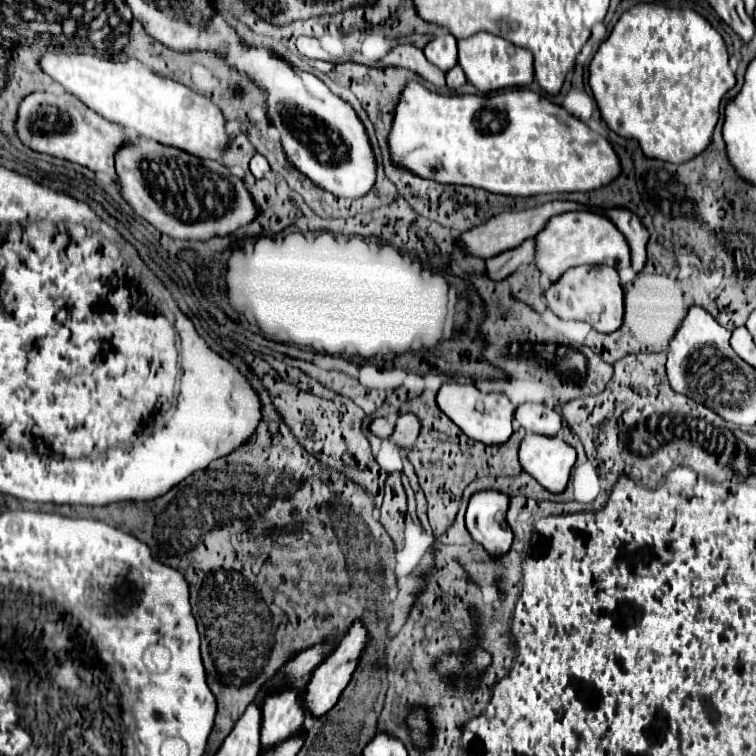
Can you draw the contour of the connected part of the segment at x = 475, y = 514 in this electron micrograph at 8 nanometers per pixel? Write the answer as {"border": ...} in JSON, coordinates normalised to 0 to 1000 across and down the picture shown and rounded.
{"border":[[[635,648],[624,653],[616,675],[619,704],[651,735],[669,733],[677,720],[677,704],[669,693],[672,667],[675,659],[667,651]]]}

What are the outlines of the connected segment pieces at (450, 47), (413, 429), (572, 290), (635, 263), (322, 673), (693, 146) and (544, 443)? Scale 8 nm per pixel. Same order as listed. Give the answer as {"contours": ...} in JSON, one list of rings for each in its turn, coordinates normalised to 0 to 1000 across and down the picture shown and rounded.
{"contours":[[[[587,45],[579,48],[574,53],[569,53],[561,63],[563,77],[579,87],[585,95],[595,93],[598,87],[603,87],[606,82],[606,66],[603,66],[603,50],[598,45]]],[[[537,545],[537,548],[529,548],[526,553],[526,561],[524,561],[524,569],[519,574],[519,585],[529,593],[545,593],[545,587],[550,585],[553,574],[556,574],[556,553],[545,545]]],[[[762,352],[759,357],[751,357],[741,368],[741,373],[730,376],[720,394],[725,399],[725,407],[743,423],[767,423],[799,442],[815,439],[823,431],[825,389],[817,360],[810,352]]],[[[836,283],[836,325],[833,325],[836,341],[833,341],[833,349],[836,349],[839,360],[847,360],[852,354],[854,323],[857,323],[857,304],[849,299],[847,288],[841,283]]],[[[468,823],[460,833],[460,839],[450,847],[450,852],[444,854],[444,860],[415,886],[407,907],[405,907],[405,915],[402,915],[402,931],[407,937],[407,942],[413,947],[426,947],[431,944],[444,929],[447,929],[447,921],[452,918],[452,913],[460,907],[474,876],[476,876],[476,865],[479,860],[484,857],[484,852],[489,849],[489,839],[487,839],[487,831],[479,825],[479,823]]],[[[841,5],[823,19],[807,48],[794,58],[780,82],[778,108],[810,175],[828,185],[841,185],[854,209],[899,217],[926,206],[939,193],[952,135],[971,116],[974,103],[963,87],[963,66],[955,48],[923,16],[873,5]]],[[[696,574],[688,595],[685,611],[696,627],[701,627],[725,651],[746,651],[754,622],[762,611],[762,598],[743,579],[722,579],[712,574]]]]}

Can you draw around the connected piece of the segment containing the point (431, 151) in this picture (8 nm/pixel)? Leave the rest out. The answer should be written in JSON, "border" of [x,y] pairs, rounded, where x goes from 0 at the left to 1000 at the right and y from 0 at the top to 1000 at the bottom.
{"border":[[[553,108],[534,114],[529,135],[521,146],[519,169],[513,177],[519,217],[556,235],[582,243],[608,243],[638,249],[669,259],[709,259],[735,254],[780,254],[807,243],[820,230],[820,214],[807,188],[783,175],[772,161],[751,151],[714,124],[685,116],[659,124],[603,124],[585,127],[569,122]]]}

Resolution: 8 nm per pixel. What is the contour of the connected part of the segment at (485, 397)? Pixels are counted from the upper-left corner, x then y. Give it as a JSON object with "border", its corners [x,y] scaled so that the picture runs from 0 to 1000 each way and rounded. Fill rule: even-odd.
{"border":[[[587,508],[579,519],[579,540],[624,582],[640,587],[667,587],[677,577],[677,553],[680,534],[667,521],[643,521],[630,516],[627,511],[608,508]]]}

